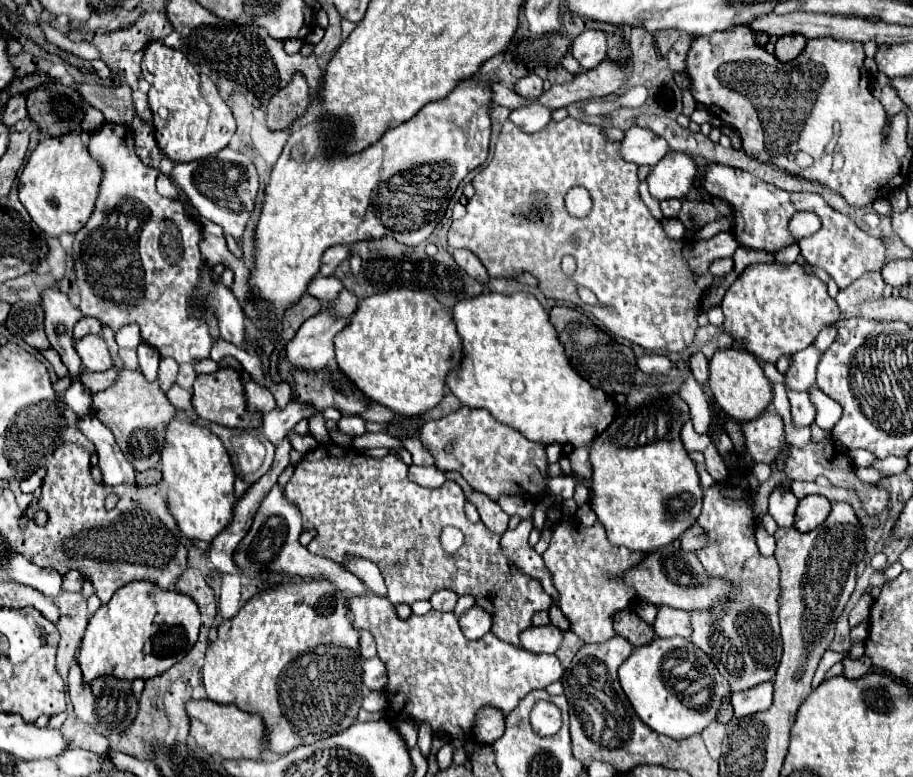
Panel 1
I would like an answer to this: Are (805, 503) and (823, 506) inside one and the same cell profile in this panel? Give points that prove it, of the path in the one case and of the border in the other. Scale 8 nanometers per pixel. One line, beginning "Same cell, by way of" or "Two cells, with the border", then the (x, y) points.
Same cell, by way of (814, 503)

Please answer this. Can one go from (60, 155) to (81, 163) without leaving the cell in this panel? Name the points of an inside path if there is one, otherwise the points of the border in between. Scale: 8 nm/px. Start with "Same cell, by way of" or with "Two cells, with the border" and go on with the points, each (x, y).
Same cell, by way of (71, 162)

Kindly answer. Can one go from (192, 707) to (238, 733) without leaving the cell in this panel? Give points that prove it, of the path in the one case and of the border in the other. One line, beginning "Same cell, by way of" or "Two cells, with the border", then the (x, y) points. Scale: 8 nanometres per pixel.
Same cell, by way of (216, 722)

